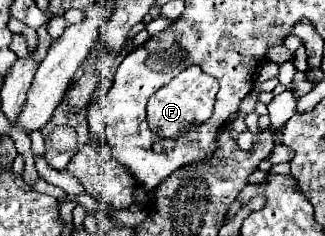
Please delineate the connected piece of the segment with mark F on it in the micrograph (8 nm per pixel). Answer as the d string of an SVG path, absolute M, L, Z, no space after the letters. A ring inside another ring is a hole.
M190 65L180 75L176 75L166 87L158 89L148 101L148 124L152 131L164 137L178 137L190 125L200 125L210 119L214 97L218 93L218 83L210 75L202 73L200 67Z

